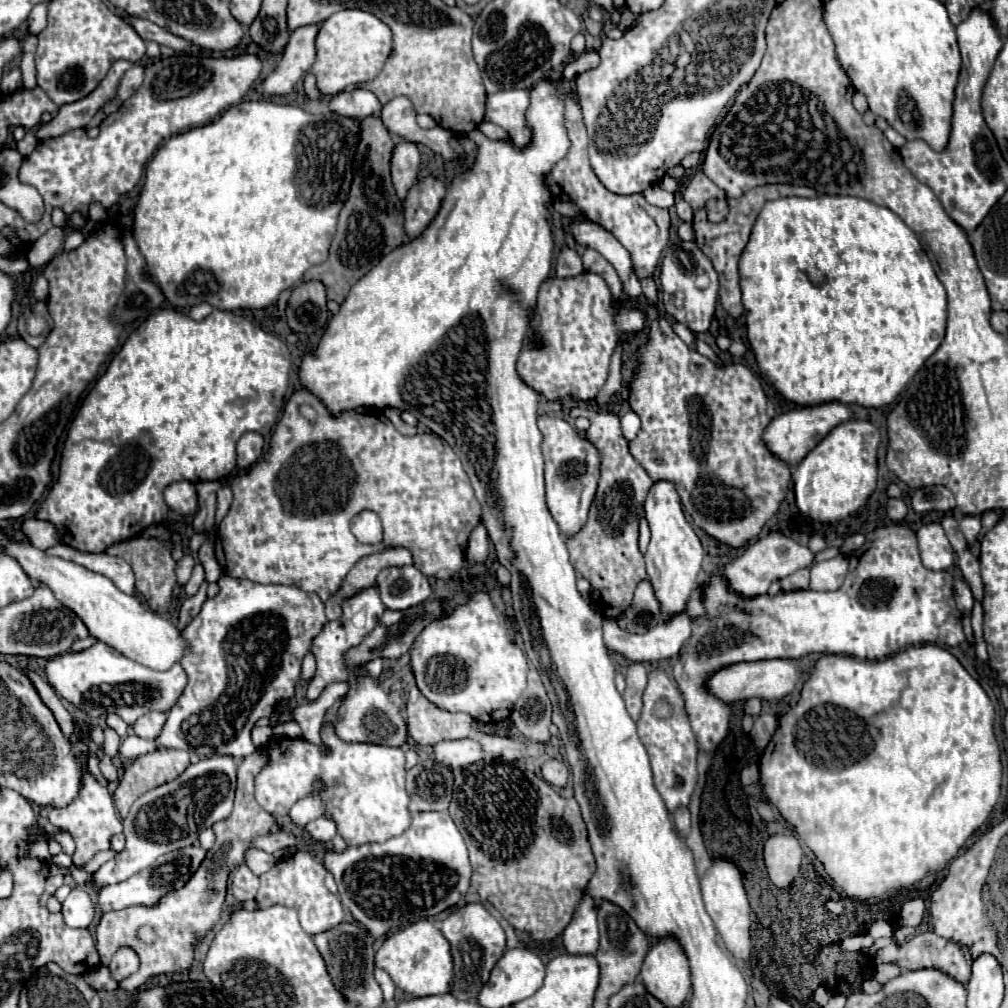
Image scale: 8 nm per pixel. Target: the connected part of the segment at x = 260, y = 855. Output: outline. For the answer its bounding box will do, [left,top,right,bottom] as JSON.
[245,849,276,875]

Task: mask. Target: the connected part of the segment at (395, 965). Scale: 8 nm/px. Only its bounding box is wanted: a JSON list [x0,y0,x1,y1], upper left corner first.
[375,919,453,997]

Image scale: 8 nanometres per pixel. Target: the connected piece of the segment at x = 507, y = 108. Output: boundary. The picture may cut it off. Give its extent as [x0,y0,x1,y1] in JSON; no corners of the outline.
[485,89,529,145]

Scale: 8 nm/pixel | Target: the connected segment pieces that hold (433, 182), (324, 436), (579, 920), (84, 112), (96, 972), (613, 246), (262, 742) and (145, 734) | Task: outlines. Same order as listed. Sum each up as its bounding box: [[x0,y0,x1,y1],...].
[[403,177,445,239],[215,387,481,601],[563,895,599,955],[35,61,131,139],[83,965,119,991],[571,221,641,297],[251,727,271,749],[133,711,167,739]]

